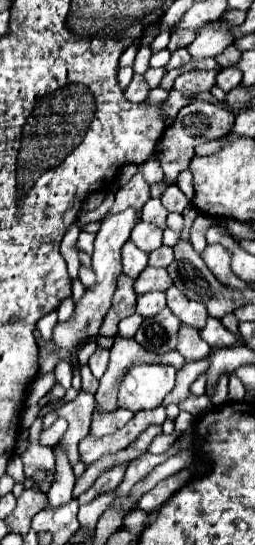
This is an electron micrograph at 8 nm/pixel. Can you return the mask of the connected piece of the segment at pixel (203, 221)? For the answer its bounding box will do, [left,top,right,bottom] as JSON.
[190,214,214,255]

